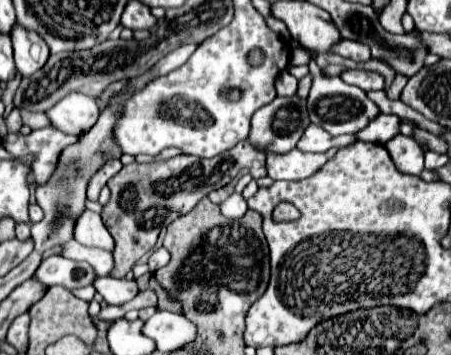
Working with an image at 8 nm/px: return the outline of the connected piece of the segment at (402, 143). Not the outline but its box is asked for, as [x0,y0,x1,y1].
[384,134,424,174]

